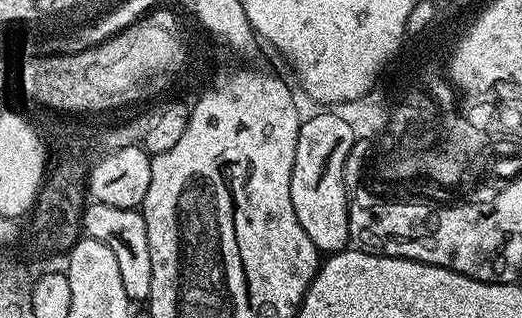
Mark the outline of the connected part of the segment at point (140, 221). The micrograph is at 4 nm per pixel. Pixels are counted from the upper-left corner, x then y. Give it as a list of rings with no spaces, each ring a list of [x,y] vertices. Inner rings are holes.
[[[91,200],[80,216],[85,236],[100,239],[108,247],[112,247],[112,255],[116,255],[116,263],[120,266],[120,279],[124,283],[124,291],[128,291],[131,302],[149,302],[152,287],[152,259],[148,251],[148,231],[144,227],[144,219],[138,209],[125,209],[108,203]]]

